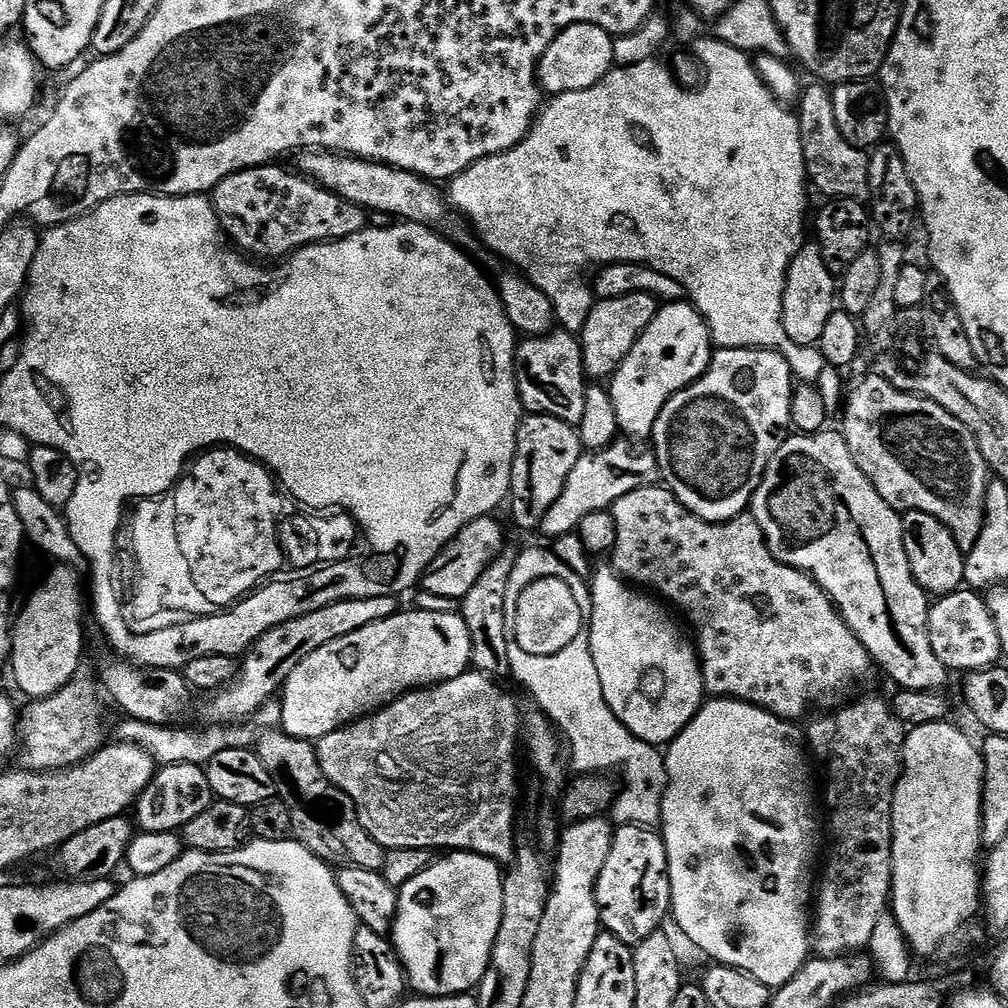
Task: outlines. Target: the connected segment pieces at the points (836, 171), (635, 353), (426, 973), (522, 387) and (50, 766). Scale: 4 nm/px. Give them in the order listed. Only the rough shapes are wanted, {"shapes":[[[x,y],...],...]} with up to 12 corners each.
{"shapes":[[[829,85],[794,115],[811,187],[867,201],[869,153],[842,138]],[[664,304],[610,391],[620,432],[647,441],[662,406],[712,361],[708,323]],[[444,854],[398,889],[413,993],[471,993],[502,922],[489,856]],[[553,330],[514,348],[514,392],[529,413],[579,426],[580,341]],[[74,678],[19,713],[25,769],[74,768],[105,747],[101,693]]]}

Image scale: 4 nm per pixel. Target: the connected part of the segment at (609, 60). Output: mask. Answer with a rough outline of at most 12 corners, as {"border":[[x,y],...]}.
{"border":[[602,26],[562,29],[536,68],[553,97],[594,86],[617,63]]}

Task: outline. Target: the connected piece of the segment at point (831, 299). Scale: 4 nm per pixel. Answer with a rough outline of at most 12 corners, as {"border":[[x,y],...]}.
{"border":[[820,247],[788,263],[781,322],[798,347],[819,345],[837,304]]}

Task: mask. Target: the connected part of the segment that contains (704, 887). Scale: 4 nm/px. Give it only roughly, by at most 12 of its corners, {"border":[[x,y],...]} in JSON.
{"border":[[785,721],[666,748],[676,924],[770,990],[810,959],[816,816]]}

